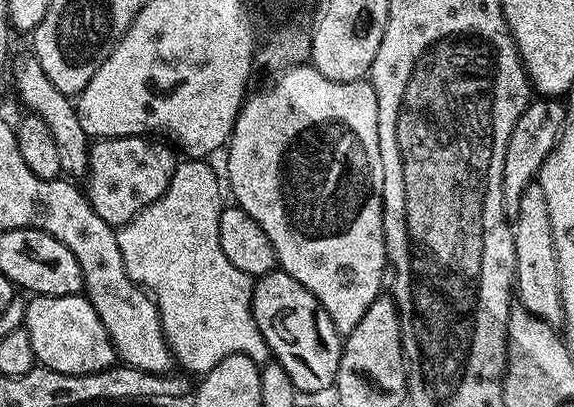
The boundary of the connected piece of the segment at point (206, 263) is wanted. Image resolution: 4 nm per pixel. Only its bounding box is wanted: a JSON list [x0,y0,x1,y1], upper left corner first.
[116,159,270,375]

